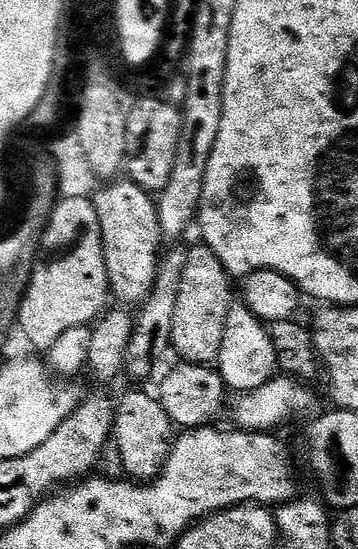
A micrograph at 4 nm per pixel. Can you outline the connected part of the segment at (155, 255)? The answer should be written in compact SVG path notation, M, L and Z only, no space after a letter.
M132 181L113 183L103 189L101 187L91 196L92 210L101 226L102 248L105 251L109 285L114 296L144 300L156 281L163 234L158 227L154 200L149 198L150 192Z

